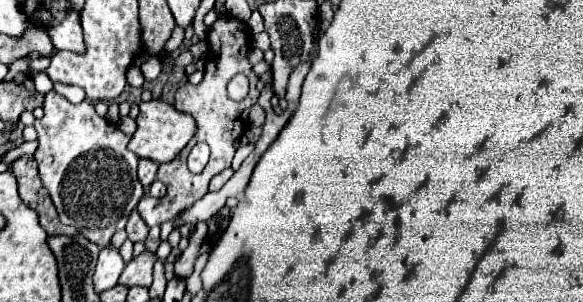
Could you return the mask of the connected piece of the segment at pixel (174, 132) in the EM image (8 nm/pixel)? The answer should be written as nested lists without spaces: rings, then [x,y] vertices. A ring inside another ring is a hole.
[[[151,99],[147,103],[139,105],[139,117],[137,117],[137,131],[133,133],[127,149],[133,151],[139,157],[151,159],[155,163],[165,163],[171,161],[193,137],[195,133],[195,121],[187,113],[179,113],[173,105],[161,101],[161,99]]]

